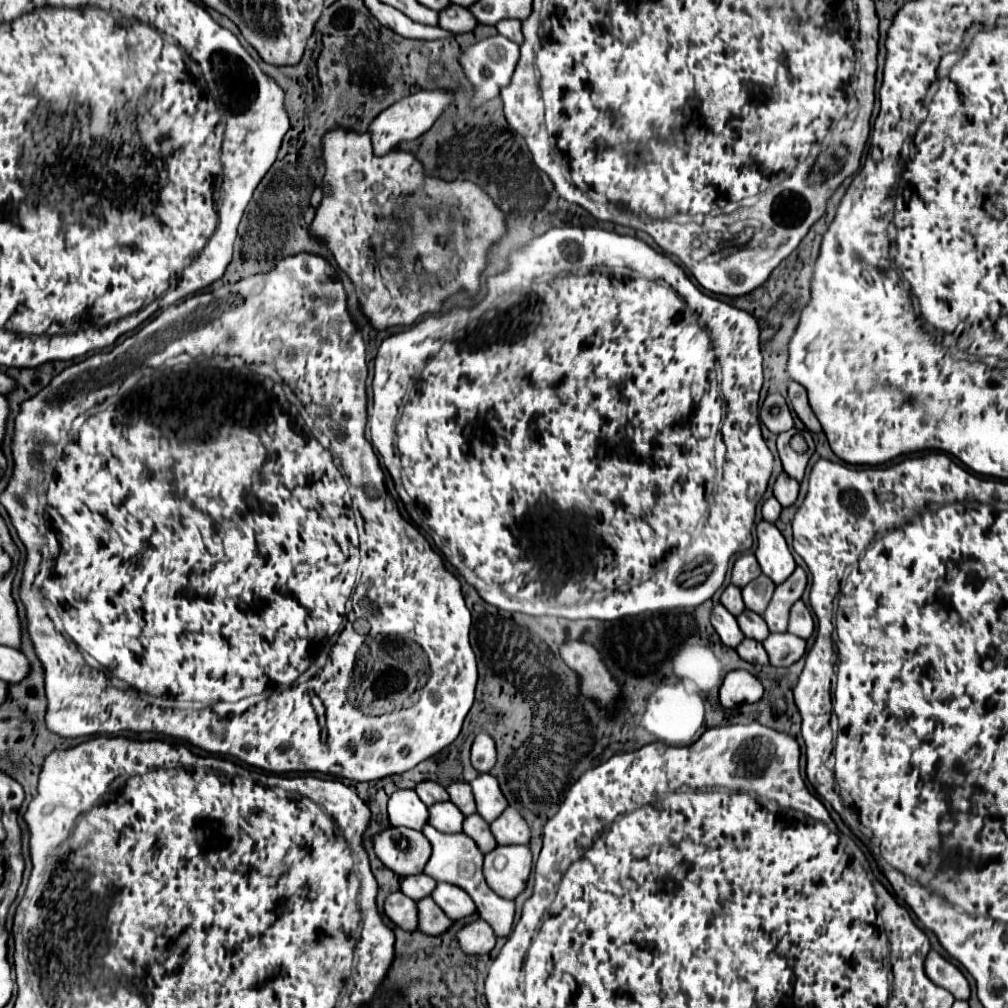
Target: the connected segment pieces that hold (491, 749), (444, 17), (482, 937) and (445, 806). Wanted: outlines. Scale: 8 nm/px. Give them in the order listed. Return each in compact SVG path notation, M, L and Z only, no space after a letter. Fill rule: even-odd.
M481 731L473 741L471 765L479 773L489 773L491 765L495 765L495 743L487 731Z
M449 5L443 11L439 11L439 27L443 27L445 31L451 33L467 33L471 29L475 29L477 19L469 13L467 7L461 5Z
M475 919L463 925L455 937L465 955L489 953L495 947L495 933L483 919Z
M441 801L429 807L429 823L439 831L457 833L461 831L463 819L465 819L463 813L451 801Z

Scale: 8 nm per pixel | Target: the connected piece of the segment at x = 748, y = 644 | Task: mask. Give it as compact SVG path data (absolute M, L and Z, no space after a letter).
M743 639L743 641L735 647L735 651L739 653L741 659L745 659L745 661L749 661L749 663L759 663L759 665L767 665L767 663L769 663L763 645L761 645L759 641L755 641L755 639Z

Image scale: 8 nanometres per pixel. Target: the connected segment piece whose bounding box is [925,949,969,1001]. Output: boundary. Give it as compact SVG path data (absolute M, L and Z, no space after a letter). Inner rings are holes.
M933 949L925 957L925 973L935 985L951 991L955 999L969 999L969 983L963 973Z

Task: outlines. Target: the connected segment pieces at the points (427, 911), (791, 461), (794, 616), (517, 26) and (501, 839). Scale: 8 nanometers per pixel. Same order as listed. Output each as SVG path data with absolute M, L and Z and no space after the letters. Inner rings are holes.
M423 897L417 901L417 915L419 915L419 931L439 935L443 933L453 921L435 905L431 897Z
M789 429L785 433L779 433L777 435L777 451L779 451L779 457L781 457L781 463L783 463L783 469L789 477L801 481L803 475L805 475L805 467L807 467L807 461L809 461L809 453L797 453L791 449L789 445L789 439L795 435L795 433L803 433L805 431L799 431L799 429Z
M797 601L791 607L791 615L789 615L789 633L801 637L801 639L809 639L813 633L813 617L809 613L809 609L803 605L803 601Z
M503 19L503 21L499 21L497 25L497 31L501 33L501 35L505 35L505 37L509 37L511 41L515 41L515 43L523 43L523 35L521 35L521 21L517 21L517 19Z
M507 807L495 821L491 821L489 829L491 829L497 845L511 845L511 843L525 843L527 845L531 839L527 823L511 807Z

